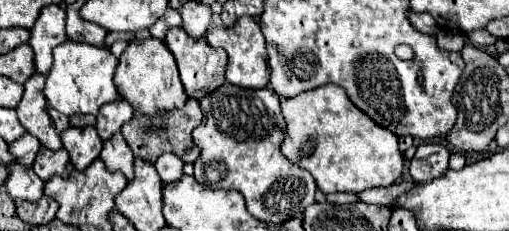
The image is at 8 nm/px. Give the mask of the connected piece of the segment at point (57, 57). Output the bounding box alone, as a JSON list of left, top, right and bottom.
[44,40,120,116]

